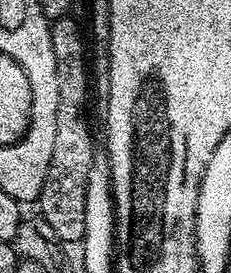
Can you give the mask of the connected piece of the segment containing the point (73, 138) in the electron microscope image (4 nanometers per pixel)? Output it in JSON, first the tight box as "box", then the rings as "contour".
{"box":[37,16,97,244],"contour":[[[68,16],[66,18],[56,18],[51,22],[51,39],[53,40],[53,60],[57,60],[57,136],[53,140],[53,156],[51,157],[51,167],[49,172],[45,176],[45,184],[41,188],[37,199],[38,217],[45,220],[45,224],[49,224],[49,228],[53,228],[53,232],[57,232],[60,243],[68,244],[67,242],[75,242],[75,244],[82,243],[85,236],[85,196],[86,185],[89,181],[89,170],[93,167],[94,154],[97,149],[97,143],[91,139],[91,130],[87,127],[87,92],[89,96],[89,46],[85,41],[83,43],[83,32],[85,36],[85,30],[78,26],[74,22],[74,17]]]}

